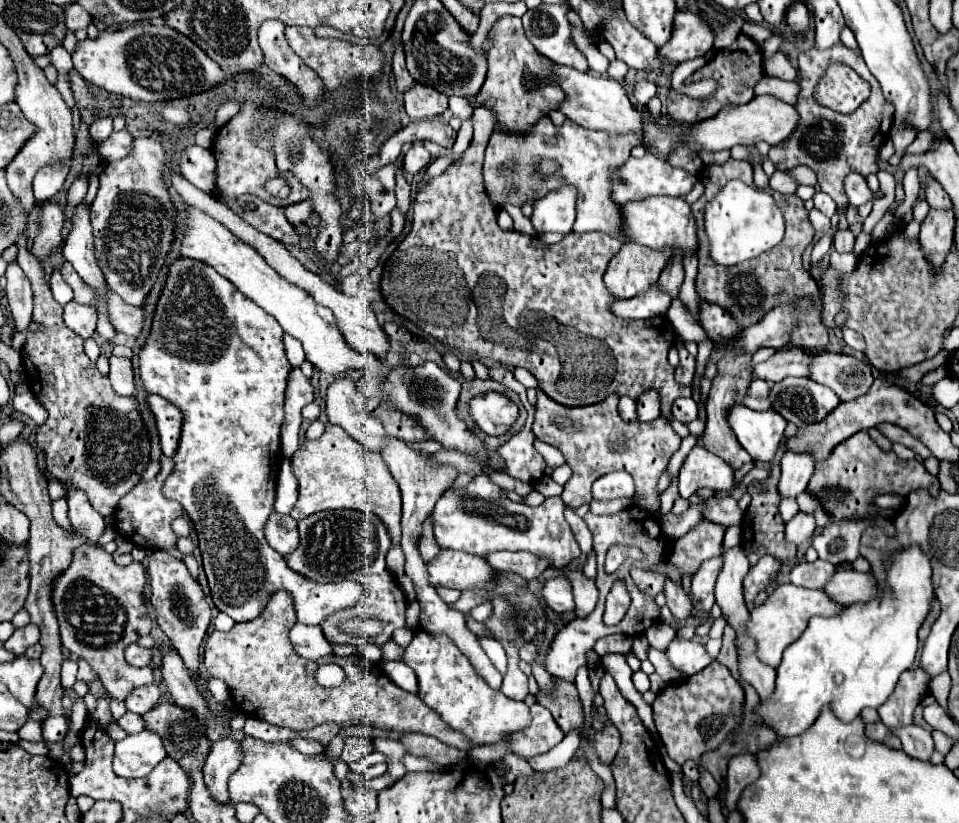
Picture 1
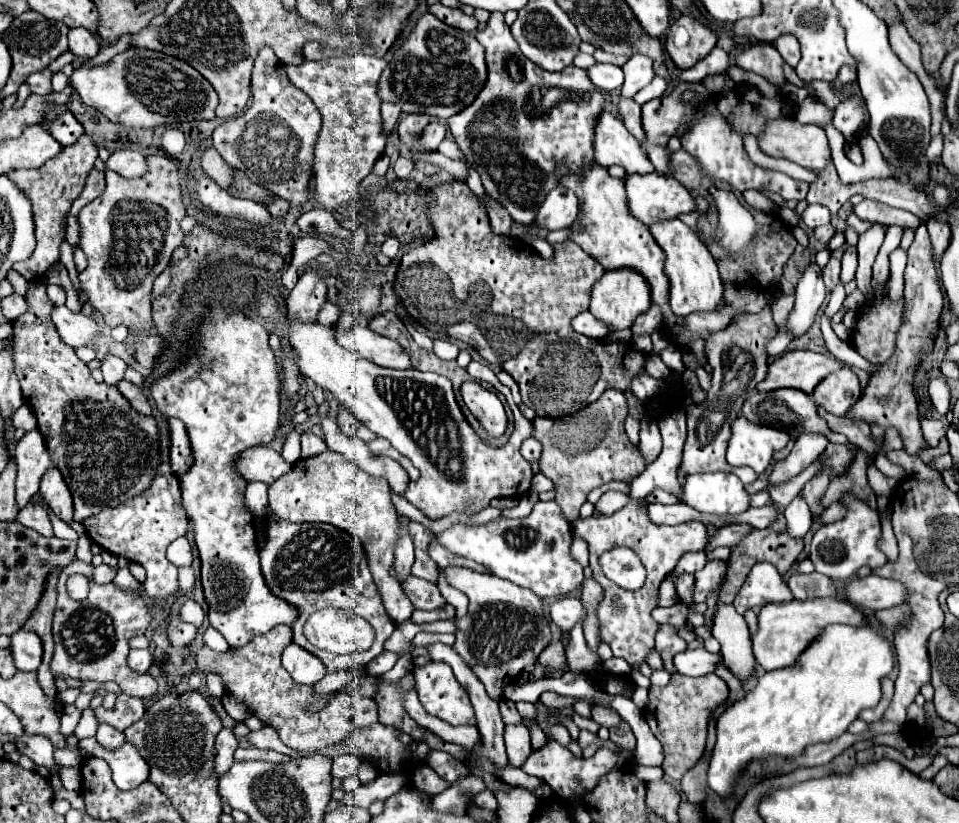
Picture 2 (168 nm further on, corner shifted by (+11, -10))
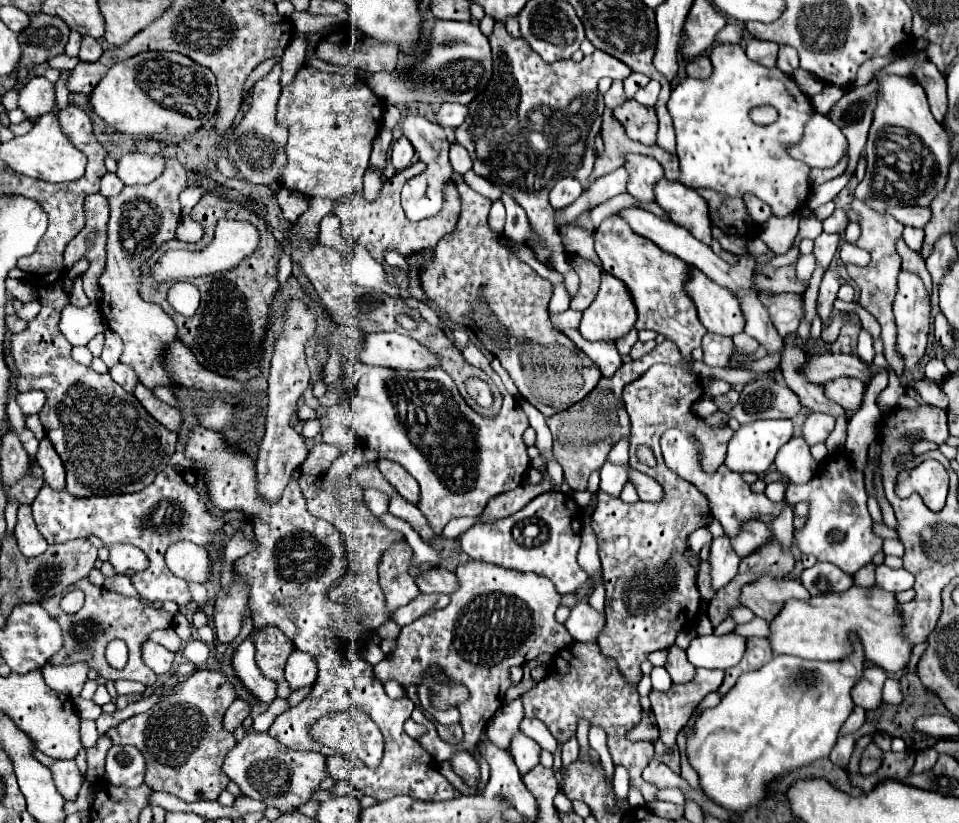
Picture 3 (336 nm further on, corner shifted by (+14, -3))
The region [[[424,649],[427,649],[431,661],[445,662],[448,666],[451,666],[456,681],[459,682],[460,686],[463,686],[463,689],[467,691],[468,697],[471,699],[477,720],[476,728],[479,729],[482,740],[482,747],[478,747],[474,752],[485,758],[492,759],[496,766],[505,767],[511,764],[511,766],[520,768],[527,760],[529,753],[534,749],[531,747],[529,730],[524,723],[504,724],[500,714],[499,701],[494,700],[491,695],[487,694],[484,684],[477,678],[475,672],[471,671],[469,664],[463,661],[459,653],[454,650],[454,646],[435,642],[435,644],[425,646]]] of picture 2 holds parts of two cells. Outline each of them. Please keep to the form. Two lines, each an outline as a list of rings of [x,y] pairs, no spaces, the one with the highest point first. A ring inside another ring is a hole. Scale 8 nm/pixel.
[[[435,642],[435,644],[433,643],[425,646],[424,649],[427,649],[431,661],[445,662],[448,666],[451,666],[456,681],[459,682],[460,686],[463,686],[463,689],[467,691],[468,697],[471,699],[477,720],[476,728],[479,729],[482,740],[482,747],[478,747],[474,752],[485,758],[492,759],[492,762],[494,762],[496,766],[508,766],[508,755],[506,754],[506,746],[503,739],[504,727],[506,725],[500,714],[499,701],[494,700],[494,698],[491,698],[491,695],[487,694],[487,689],[484,684],[477,678],[475,672],[471,671],[469,664],[463,661],[459,653],[454,650],[454,646]]]
[[[510,723],[504,727],[504,744],[508,764],[520,768],[534,748],[531,747],[529,730],[524,723]]]

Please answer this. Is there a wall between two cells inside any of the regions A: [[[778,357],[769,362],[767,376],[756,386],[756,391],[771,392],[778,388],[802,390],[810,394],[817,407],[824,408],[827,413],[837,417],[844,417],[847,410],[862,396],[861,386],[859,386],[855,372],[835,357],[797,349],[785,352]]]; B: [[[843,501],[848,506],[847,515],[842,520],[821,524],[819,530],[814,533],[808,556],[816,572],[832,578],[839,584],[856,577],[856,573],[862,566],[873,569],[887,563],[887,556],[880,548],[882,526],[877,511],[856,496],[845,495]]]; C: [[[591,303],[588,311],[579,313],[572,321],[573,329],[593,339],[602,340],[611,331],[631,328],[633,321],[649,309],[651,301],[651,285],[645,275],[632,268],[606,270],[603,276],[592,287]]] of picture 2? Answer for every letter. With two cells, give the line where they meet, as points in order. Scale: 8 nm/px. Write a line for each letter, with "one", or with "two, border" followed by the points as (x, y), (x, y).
A: two, border (844, 365), (839, 369), (832, 370), (810, 393)
B: one
C: two, border (588, 311), (603, 321), (611, 330)

